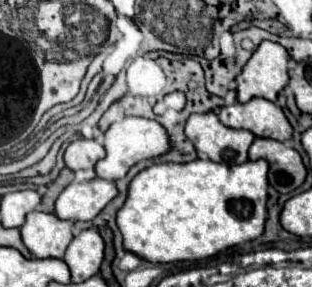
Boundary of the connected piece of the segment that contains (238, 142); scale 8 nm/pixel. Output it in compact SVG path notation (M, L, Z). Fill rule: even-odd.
M203 112L203 114L191 114L185 126L185 136L193 142L195 150L205 154L209 160L219 162L219 164L243 164L247 162L247 152L255 136L247 130L233 130L221 124L215 112Z

